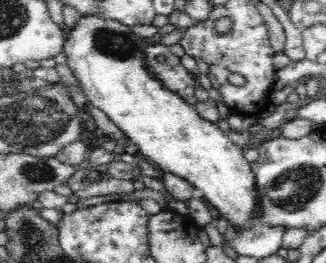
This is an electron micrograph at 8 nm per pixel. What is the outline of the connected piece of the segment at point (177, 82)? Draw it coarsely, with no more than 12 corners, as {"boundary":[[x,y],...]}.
{"boundary":[[145,46],[145,61],[165,89],[197,104],[198,85],[172,48]]}

